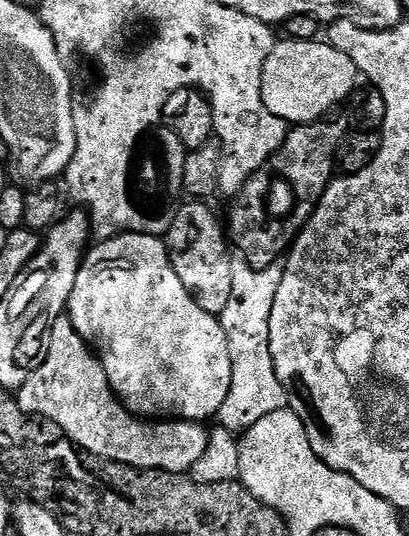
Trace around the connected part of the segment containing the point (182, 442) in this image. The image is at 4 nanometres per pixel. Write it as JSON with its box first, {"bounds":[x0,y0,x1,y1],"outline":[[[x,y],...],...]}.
{"bounds":[17,317,208,473],"outline":[[[70,317],[57,318],[47,338],[47,354],[43,365],[29,375],[26,383],[17,390],[17,400],[21,411],[34,415],[43,421],[51,421],[69,438],[73,444],[92,453],[94,457],[104,457],[107,461],[125,463],[138,469],[160,469],[170,473],[191,473],[197,459],[207,446],[208,430],[198,421],[181,421],[178,419],[147,420],[136,417],[128,411],[122,401],[111,390],[105,367],[87,340],[73,327]]]}

